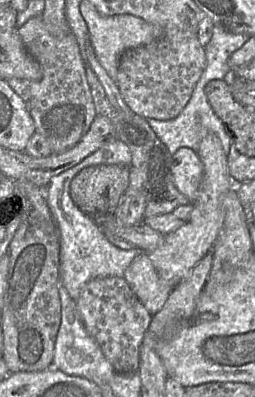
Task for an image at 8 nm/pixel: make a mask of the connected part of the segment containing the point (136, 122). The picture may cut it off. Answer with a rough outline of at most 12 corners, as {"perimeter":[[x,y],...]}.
{"perimeter":[[89,63],[97,116],[146,175],[144,218],[190,204],[174,184],[173,154],[136,113],[116,111]]}

